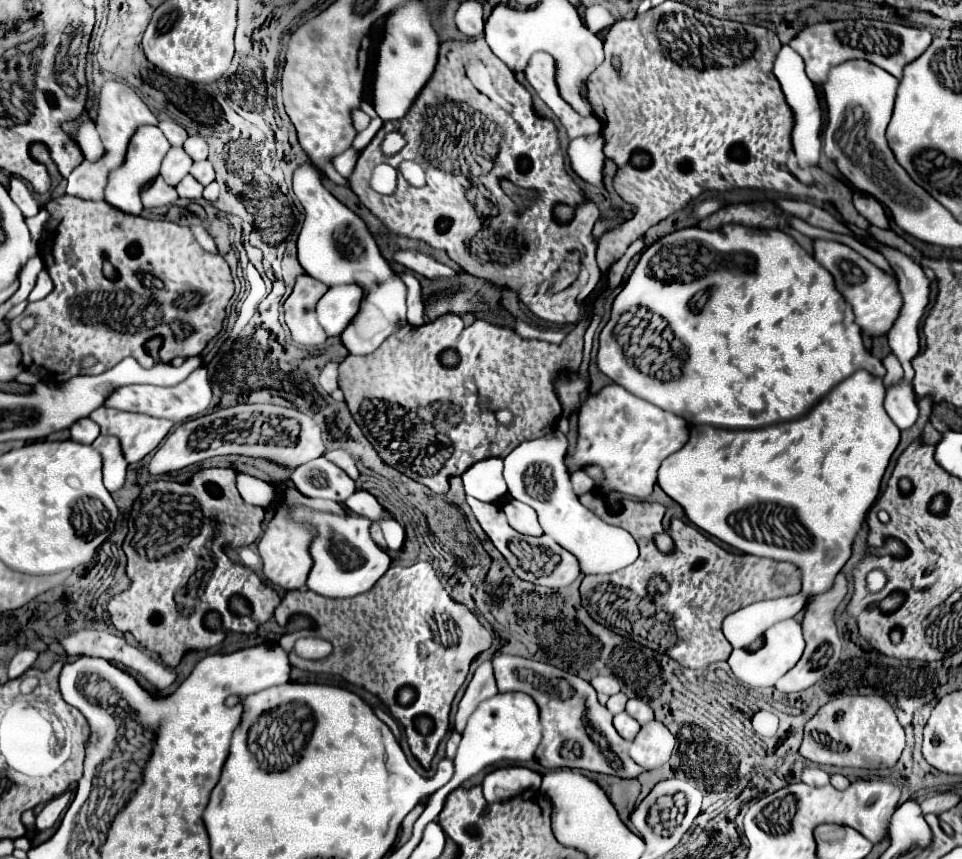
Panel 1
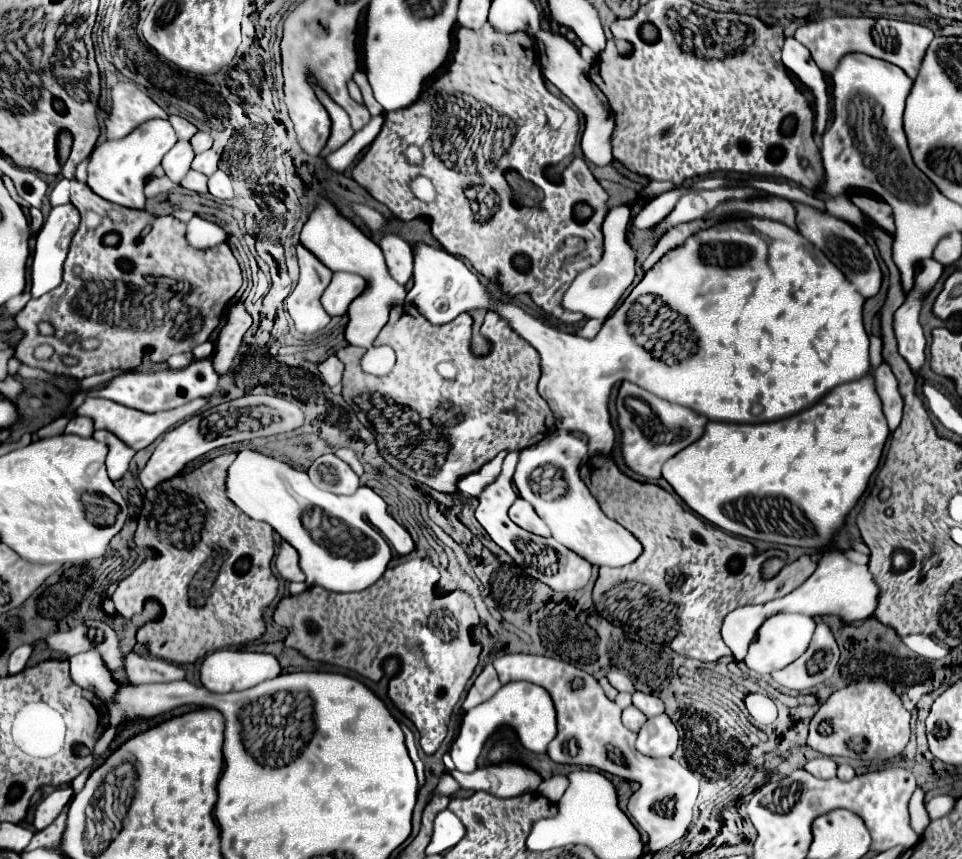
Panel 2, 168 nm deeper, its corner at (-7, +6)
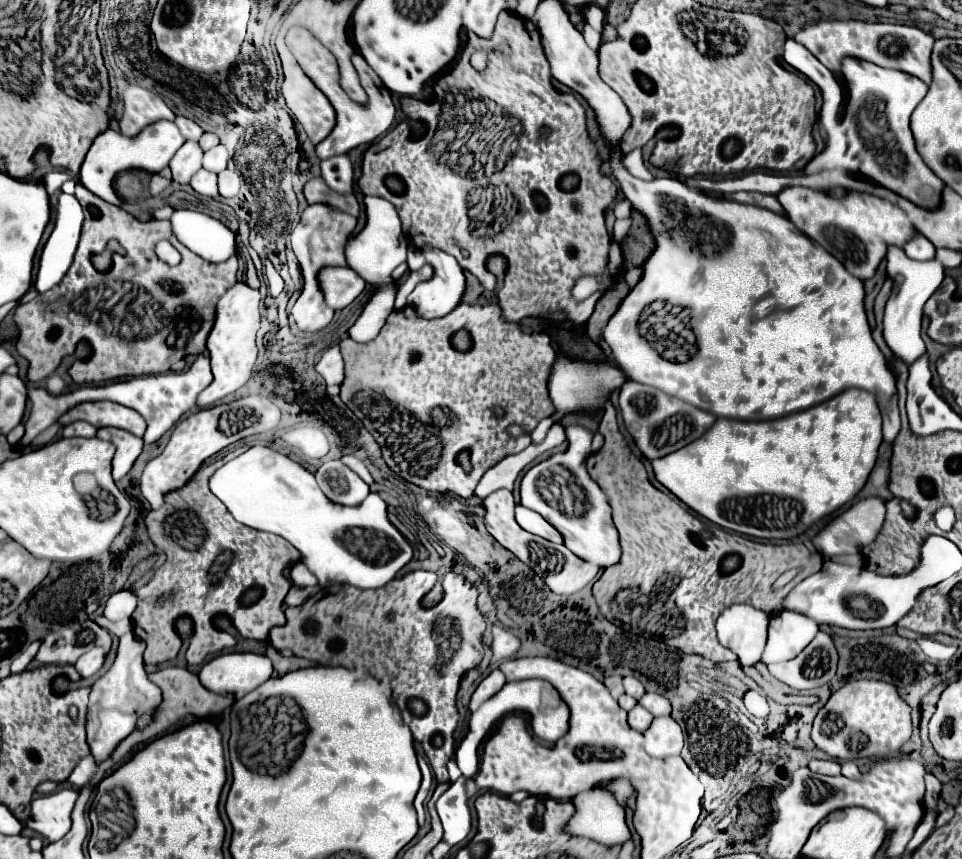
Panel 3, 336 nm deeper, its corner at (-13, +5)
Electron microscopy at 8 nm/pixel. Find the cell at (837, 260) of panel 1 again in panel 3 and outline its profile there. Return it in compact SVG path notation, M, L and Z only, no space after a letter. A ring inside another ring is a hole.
M789 187L777 195L779 203L787 211L787 217L799 231L827 249L843 267L861 281L873 279L881 259L887 253L887 245L903 247L911 239L911 221L907 215L885 199L865 193L847 193L843 199L831 199L825 193L817 193L805 187Z

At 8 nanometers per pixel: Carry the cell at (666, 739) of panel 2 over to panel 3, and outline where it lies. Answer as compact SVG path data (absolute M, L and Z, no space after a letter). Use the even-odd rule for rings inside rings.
M655 717L651 727L643 733L645 735L645 749L651 757L671 757L671 755L679 755L681 749L683 749L683 743L685 743L685 737L683 737L683 731L679 727L679 723L673 719L673 717Z

